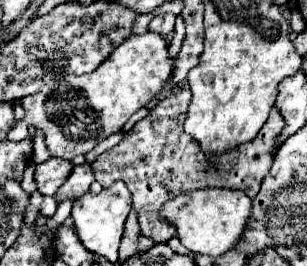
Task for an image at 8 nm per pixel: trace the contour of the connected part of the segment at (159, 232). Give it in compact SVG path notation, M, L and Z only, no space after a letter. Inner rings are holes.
M185 88L163 98L149 112L147 118L137 122L133 130L123 136L123 140L115 148L103 152L91 164L95 180L103 188L113 184L115 180L123 180L127 184L129 192L133 194L133 208L139 212L141 234L151 238L155 244L169 242L169 238L175 236L175 230L167 222L159 220L159 208L165 204L165 200L187 194L191 190L207 188L243 190L249 198L255 198L265 174L269 172L269 166L273 164L273 154L277 152L277 146L273 146L273 138L277 138L281 130L281 114L277 114L277 108L273 108L269 120L251 142L215 156L215 164L211 166L195 138L183 132L183 122L191 97L190 89Z

